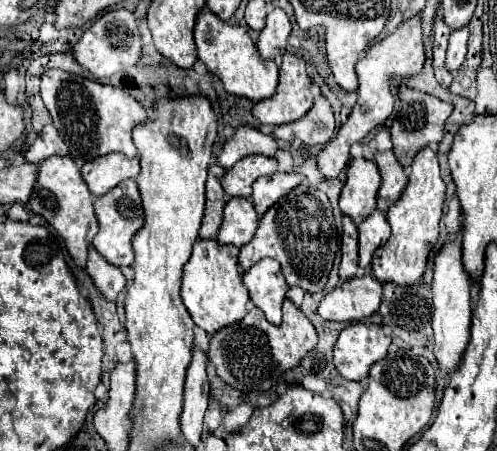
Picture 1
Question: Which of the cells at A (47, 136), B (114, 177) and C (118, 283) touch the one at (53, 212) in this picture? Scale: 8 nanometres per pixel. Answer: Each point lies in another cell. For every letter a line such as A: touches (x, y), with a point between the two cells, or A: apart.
A: touches (51, 156)
B: touches (86, 183)
C: touches (87, 256)

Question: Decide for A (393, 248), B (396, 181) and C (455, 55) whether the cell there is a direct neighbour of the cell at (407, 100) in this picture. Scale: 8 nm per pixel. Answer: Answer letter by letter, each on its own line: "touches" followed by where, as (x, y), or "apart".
A: touches (416, 155)
B: touches (398, 160)
C: apart

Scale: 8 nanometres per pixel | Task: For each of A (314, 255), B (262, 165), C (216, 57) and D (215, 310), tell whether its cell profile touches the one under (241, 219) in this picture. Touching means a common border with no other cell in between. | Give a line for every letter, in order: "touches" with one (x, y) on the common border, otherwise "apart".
A: touches (254, 235)
B: touches (239, 197)
C: apart
D: touches (226, 243)

